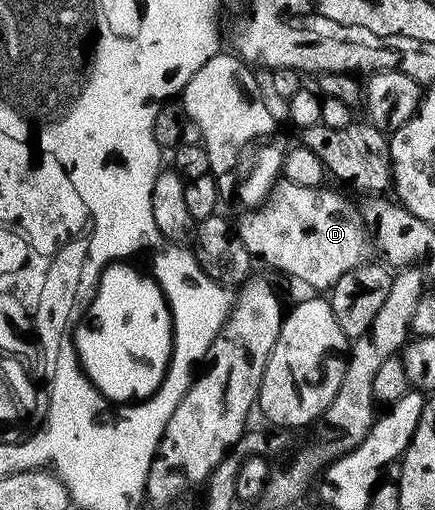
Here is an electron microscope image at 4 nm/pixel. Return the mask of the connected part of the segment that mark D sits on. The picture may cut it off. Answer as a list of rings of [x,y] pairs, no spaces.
[[[277,181],[260,210],[246,211],[234,226],[242,244],[259,261],[269,262],[274,269],[313,286],[316,292],[331,291],[337,280],[369,257],[368,246],[370,250],[370,234],[361,211],[342,195],[324,189]]]

